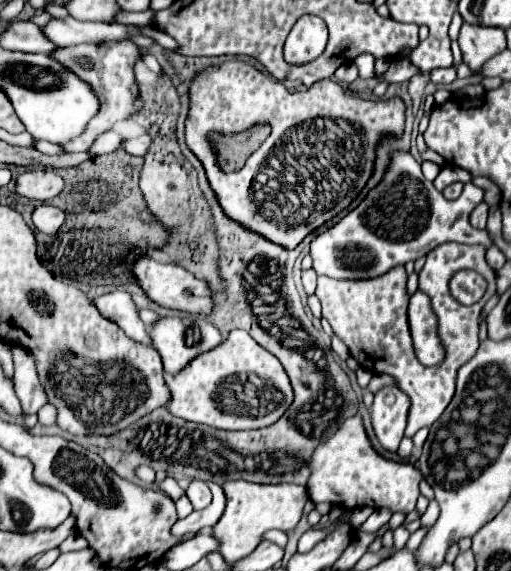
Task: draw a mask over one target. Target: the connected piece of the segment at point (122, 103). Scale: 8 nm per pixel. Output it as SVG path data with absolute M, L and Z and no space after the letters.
M129 42L129 44L99 44L99 46L85 44L85 46L73 46L73 48L67 46L67 48L61 48L61 52L53 54L55 60L61 60L61 64L65 64L67 68L73 68L73 72L77 72L77 76L81 76L83 80L89 80L93 84L93 88L97 88L97 94L101 96L101 112L89 122L89 128L87 128L87 132L83 132L81 138L77 138L69 144L63 144L63 148L67 152L87 152L99 134L113 128L113 122L127 120L139 112L135 108L135 102L139 98L135 64L145 54L147 54L147 48L139 48L133 42Z

